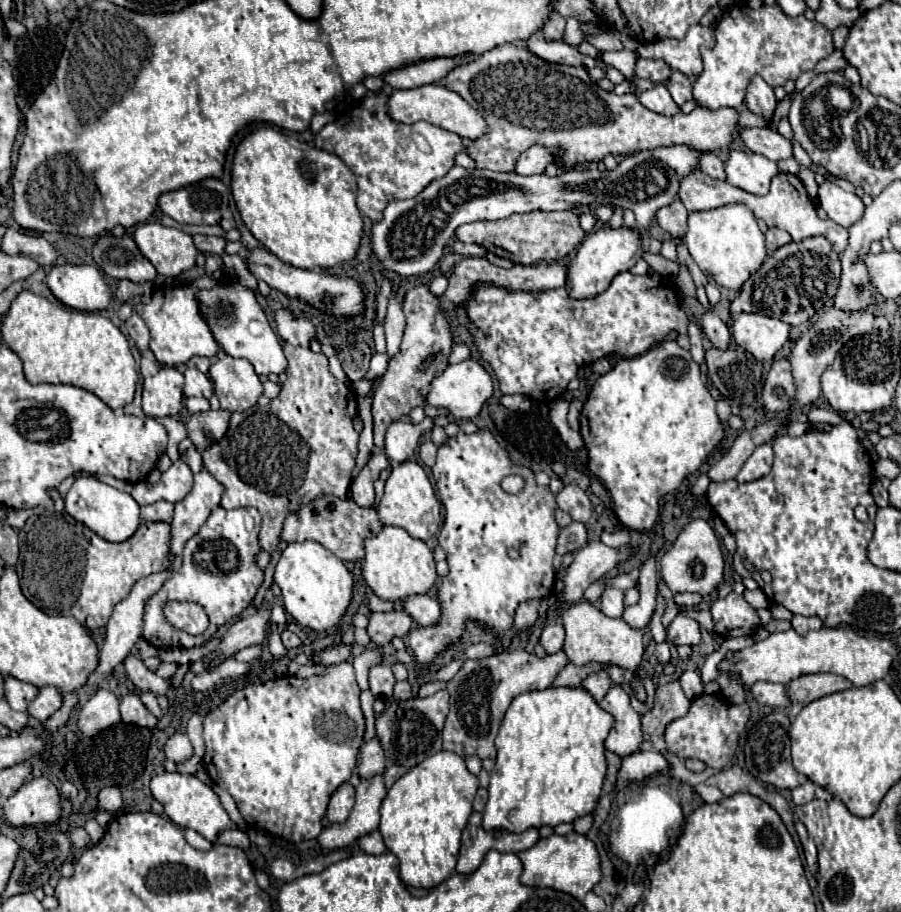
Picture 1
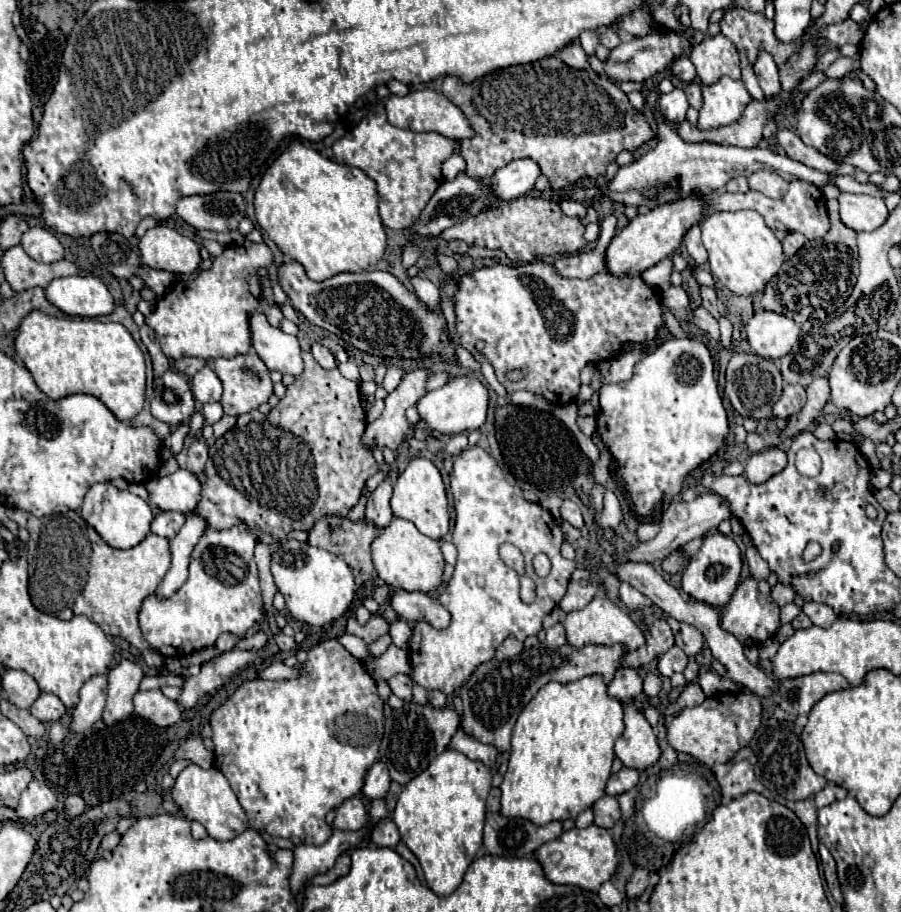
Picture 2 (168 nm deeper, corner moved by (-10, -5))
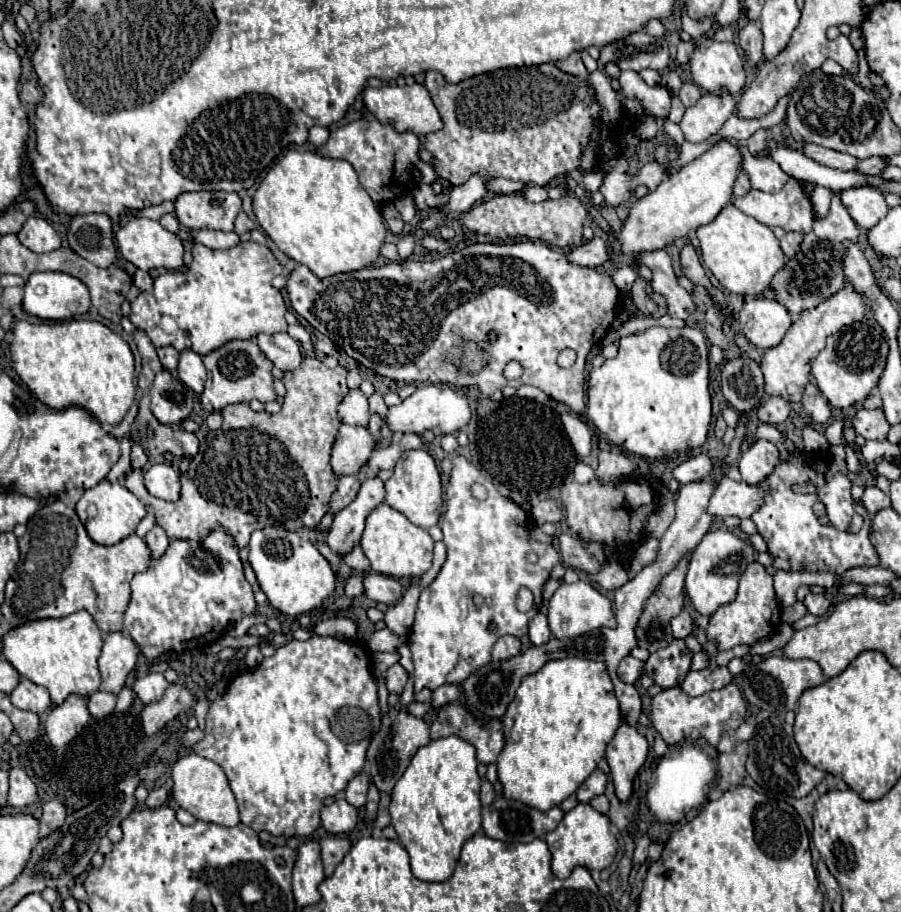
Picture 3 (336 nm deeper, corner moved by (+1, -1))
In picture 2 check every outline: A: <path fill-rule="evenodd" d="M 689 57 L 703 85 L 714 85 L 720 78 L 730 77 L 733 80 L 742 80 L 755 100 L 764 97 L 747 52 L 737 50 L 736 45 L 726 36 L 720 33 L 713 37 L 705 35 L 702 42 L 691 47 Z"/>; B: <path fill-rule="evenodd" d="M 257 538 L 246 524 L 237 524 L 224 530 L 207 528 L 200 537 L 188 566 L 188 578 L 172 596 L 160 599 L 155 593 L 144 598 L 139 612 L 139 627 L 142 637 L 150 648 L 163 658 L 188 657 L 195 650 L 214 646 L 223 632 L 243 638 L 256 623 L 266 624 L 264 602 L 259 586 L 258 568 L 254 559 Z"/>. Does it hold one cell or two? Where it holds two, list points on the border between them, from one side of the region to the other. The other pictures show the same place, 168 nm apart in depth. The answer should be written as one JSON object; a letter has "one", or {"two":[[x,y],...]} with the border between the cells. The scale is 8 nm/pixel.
{"A":{"two":[[739,51],[739,65],[741,79]]},"B":"one"}

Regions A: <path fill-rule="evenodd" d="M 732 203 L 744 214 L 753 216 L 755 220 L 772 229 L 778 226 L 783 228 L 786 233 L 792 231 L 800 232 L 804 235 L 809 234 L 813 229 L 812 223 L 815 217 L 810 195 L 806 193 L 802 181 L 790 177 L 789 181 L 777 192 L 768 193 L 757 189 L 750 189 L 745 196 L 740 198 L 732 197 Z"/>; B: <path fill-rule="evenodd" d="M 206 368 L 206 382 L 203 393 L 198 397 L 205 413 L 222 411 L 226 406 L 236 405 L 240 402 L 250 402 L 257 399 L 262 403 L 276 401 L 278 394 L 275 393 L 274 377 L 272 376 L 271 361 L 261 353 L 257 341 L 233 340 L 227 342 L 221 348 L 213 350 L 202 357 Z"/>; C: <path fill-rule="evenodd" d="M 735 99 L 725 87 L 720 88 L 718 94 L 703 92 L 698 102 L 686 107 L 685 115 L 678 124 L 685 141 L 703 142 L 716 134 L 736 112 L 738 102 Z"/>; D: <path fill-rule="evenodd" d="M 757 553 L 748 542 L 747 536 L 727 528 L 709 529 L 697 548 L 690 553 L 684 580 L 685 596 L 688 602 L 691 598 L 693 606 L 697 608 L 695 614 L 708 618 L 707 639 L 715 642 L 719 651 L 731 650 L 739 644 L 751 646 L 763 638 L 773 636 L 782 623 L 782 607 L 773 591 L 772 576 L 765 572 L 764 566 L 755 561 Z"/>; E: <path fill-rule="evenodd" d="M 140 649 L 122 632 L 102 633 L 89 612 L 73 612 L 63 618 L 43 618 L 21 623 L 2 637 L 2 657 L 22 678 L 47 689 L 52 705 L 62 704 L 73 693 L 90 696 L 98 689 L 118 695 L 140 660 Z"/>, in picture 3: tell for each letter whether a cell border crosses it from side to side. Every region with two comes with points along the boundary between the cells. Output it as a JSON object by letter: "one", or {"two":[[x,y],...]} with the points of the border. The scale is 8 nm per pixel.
{"A":"one","B":"one","C":"one","D":{"two":[[755,562],[752,561],[740,575],[734,597],[707,617]]},"E":{"two":[[104,636],[100,655],[97,659],[97,669],[100,676],[98,688]]}}

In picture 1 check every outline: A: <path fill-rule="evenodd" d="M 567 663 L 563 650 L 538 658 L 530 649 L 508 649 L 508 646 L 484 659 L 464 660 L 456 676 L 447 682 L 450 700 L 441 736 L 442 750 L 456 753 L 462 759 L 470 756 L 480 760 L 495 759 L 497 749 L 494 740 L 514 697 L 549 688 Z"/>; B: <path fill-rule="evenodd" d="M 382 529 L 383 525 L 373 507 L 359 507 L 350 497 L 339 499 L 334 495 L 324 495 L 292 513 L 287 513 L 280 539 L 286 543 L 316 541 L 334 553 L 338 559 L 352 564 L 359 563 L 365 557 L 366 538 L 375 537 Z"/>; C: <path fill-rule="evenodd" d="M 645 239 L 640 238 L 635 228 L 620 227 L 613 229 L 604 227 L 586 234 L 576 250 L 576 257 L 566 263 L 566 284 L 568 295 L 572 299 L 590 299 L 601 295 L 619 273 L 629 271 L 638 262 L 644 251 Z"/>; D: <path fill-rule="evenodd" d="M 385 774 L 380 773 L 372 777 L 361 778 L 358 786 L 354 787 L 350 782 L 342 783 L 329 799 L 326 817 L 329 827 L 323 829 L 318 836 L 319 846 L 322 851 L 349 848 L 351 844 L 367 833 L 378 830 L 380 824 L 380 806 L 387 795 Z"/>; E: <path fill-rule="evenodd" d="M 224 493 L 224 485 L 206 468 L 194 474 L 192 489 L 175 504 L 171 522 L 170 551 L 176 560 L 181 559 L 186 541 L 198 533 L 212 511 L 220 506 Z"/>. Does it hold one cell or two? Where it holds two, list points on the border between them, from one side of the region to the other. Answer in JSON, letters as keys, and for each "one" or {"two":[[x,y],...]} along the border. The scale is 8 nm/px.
{"A":"one","B":"one","C":"one","D":{"two":[[355,787],[354,803],[349,815],[342,822],[331,824]]},"E":"one"}

